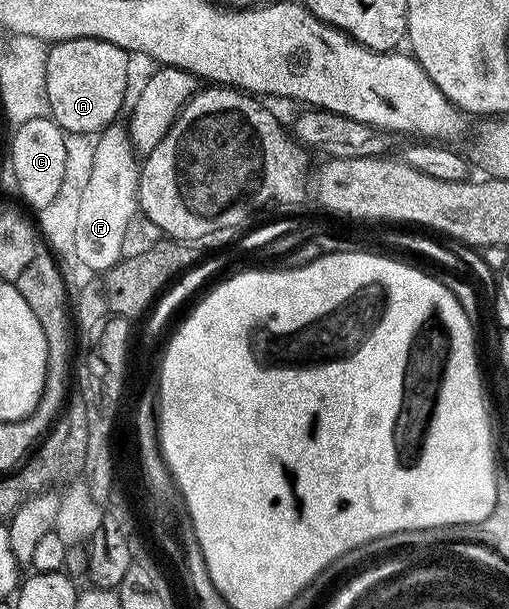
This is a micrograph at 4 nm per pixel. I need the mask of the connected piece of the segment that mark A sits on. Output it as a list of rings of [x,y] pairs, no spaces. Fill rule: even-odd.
[[[95,37],[54,43],[49,50],[45,71],[45,98],[53,121],[65,132],[104,132],[118,119],[125,104],[129,59],[128,51]]]

